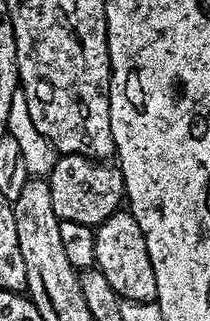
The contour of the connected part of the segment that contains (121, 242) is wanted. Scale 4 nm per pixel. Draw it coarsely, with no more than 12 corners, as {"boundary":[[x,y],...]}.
{"boundary":[[120,209],[94,228],[95,267],[120,300],[157,293],[141,225]]}

